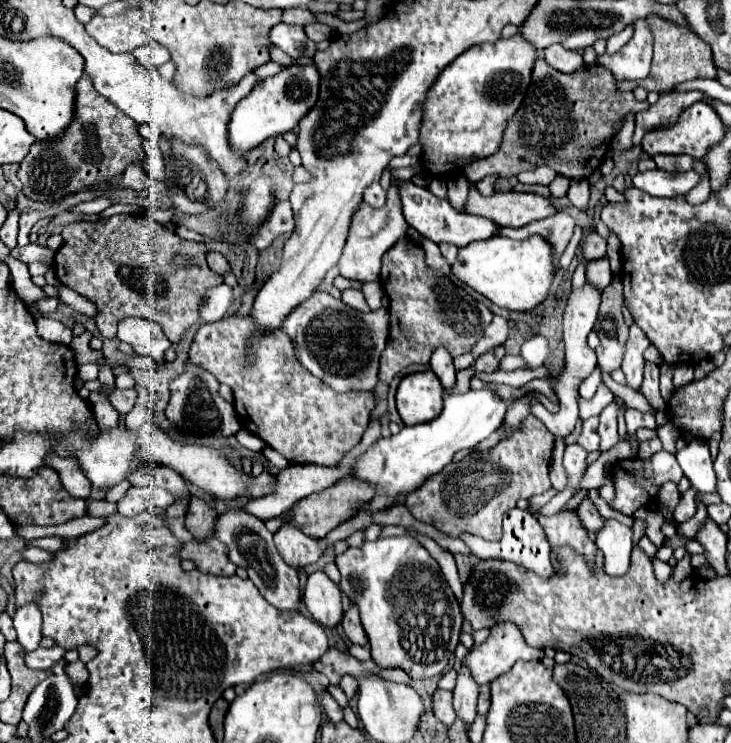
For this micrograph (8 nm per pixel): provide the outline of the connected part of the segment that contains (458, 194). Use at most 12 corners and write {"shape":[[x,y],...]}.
{"shape":[[464,177],[448,181],[448,201],[458,211],[466,203],[470,185]]}

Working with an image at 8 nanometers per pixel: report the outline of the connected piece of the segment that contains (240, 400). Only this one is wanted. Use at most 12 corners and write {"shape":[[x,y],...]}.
{"shape":[[230,315],[190,361],[240,425],[294,463],[336,467],[372,393],[332,393],[284,331]]}

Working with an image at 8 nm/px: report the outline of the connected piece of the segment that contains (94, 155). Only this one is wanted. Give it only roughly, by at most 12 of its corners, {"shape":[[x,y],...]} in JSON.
{"shape":[[76,85],[68,131],[34,143],[18,179],[48,201],[144,159],[138,125]]}

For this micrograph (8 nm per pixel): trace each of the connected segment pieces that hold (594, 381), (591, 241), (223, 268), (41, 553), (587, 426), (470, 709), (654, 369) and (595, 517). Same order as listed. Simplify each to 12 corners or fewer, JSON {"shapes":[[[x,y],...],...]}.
{"shapes":[[[598,369],[580,385],[580,397],[592,399],[602,377]],[[590,233],[584,243],[584,257],[598,261],[606,257],[606,241]],[[210,251],[210,267],[220,275],[230,273],[228,263],[220,253]],[[27,547],[22,556],[33,563],[54,558],[54,552]],[[586,419],[578,443],[586,451],[600,449],[598,419]],[[462,667],[454,709],[470,725],[476,717],[478,685]],[[646,361],[640,391],[654,409],[664,409],[658,365]],[[590,499],[576,511],[588,531],[600,531],[604,517]]]}

